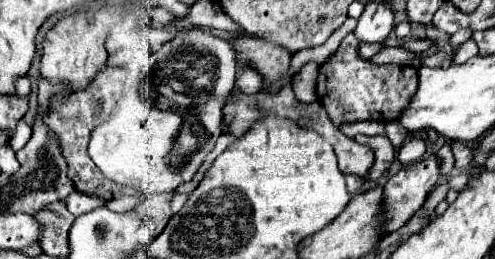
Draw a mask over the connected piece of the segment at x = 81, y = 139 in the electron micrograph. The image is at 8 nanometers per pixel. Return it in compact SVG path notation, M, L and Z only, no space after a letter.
M106 66L98 76L96 80L92 80L84 90L78 90L78 92L72 92L68 94L68 100L66 100L66 110L62 110L62 96L54 96L52 98L52 104L50 104L50 114L46 116L46 126L50 130L56 132L56 136L62 140L62 154L68 162L68 178L74 180L74 186L78 192L84 192L84 194L90 194L90 196L98 196L98 198L104 198L104 200L114 200L114 198L120 198L120 196L138 196L138 192L134 192L132 188L126 188L126 186L120 186L120 184L114 184L112 180L106 180L102 176L102 172L98 172L96 164L90 160L88 156L88 142L90 142L90 132L102 124L104 120L108 120L110 112L114 110L118 98L122 96L122 88L124 88L124 80L126 80L126 74L128 70L126 68L112 68L112 66Z

